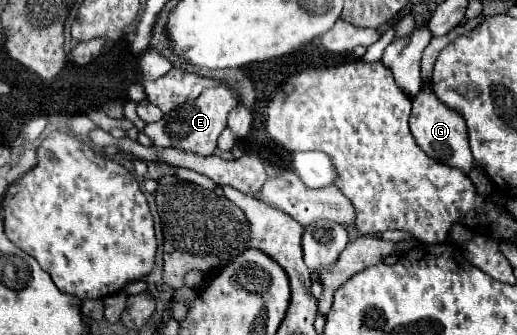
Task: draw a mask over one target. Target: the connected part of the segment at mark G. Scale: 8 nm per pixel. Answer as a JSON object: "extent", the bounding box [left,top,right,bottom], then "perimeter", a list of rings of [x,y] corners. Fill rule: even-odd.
{"extent":[411,86,473,174],"perimeter":[[[423,86],[419,90],[419,94],[413,98],[413,110],[411,110],[411,134],[415,138],[415,142],[421,146],[421,150],[431,156],[433,160],[459,168],[465,174],[469,174],[469,170],[473,168],[473,154],[469,150],[469,138],[467,138],[467,126],[465,126],[465,118],[457,112],[451,110],[449,106],[445,106],[429,86]]]}

